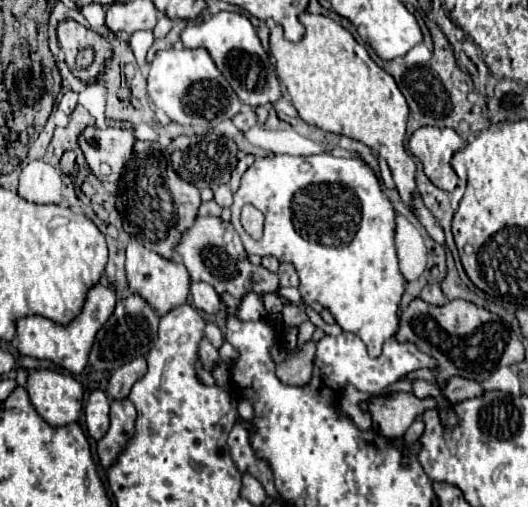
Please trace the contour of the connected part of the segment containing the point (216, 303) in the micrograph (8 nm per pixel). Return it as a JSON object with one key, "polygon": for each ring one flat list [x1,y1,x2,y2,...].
{"polygon":[[190,283,190,295,194,301,196,309,202,309,206,313,216,313,222,309,222,299,218,297,218,293,214,291,212,285,208,283]]}

